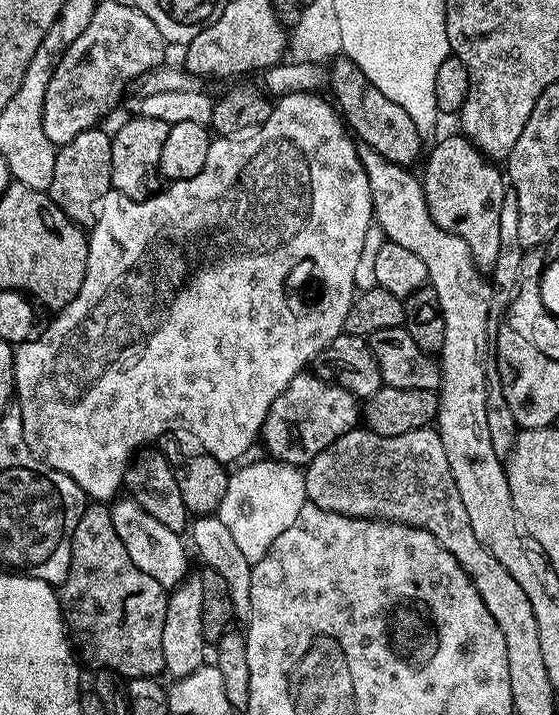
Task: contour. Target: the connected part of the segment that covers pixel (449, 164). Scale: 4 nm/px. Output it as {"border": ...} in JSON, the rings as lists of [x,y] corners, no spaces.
{"border":[[[463,134],[448,136],[436,144],[436,149],[423,161],[422,183],[428,212],[440,228],[454,233],[467,243],[476,267],[491,271],[499,251],[499,223],[502,202],[507,193],[506,180],[495,163],[489,160]]]}

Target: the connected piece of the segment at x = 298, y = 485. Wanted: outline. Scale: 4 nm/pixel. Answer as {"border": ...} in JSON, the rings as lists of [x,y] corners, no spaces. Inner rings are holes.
{"border":[[[271,458],[259,460],[245,468],[237,467],[235,471],[228,477],[226,494],[220,503],[218,515],[229,528],[234,543],[253,565],[268,553],[270,546],[274,546],[278,534],[290,530],[290,526],[294,526],[300,517],[308,499],[304,474],[299,467]]]}

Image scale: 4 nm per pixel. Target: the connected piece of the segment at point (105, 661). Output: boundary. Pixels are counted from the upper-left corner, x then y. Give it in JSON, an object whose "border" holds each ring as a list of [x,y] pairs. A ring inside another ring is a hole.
{"border":[[[89,503],[87,507],[85,507],[82,518],[78,518],[78,526],[74,526],[70,570],[66,574],[63,584],[59,585],[58,595],[60,597],[60,610],[64,614],[66,631],[81,661],[89,660],[97,669],[109,668],[110,671],[114,671],[117,675],[127,678],[128,680],[137,680],[143,676],[156,678],[164,672],[164,659],[162,658],[162,626],[166,626],[166,606],[168,605],[169,593],[161,584],[154,582],[154,578],[150,578],[150,574],[142,574],[142,570],[138,570],[138,566],[134,566],[134,561],[131,560],[130,554],[126,554],[126,546],[122,546],[122,538],[118,538],[118,534],[114,531],[112,513],[103,503]]]}

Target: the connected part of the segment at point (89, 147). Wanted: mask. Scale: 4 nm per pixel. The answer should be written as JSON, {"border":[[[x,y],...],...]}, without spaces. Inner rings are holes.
{"border":[[[103,127],[87,128],[70,142],[59,145],[54,162],[54,178],[48,195],[77,226],[96,223],[98,205],[112,188],[112,138]]]}

